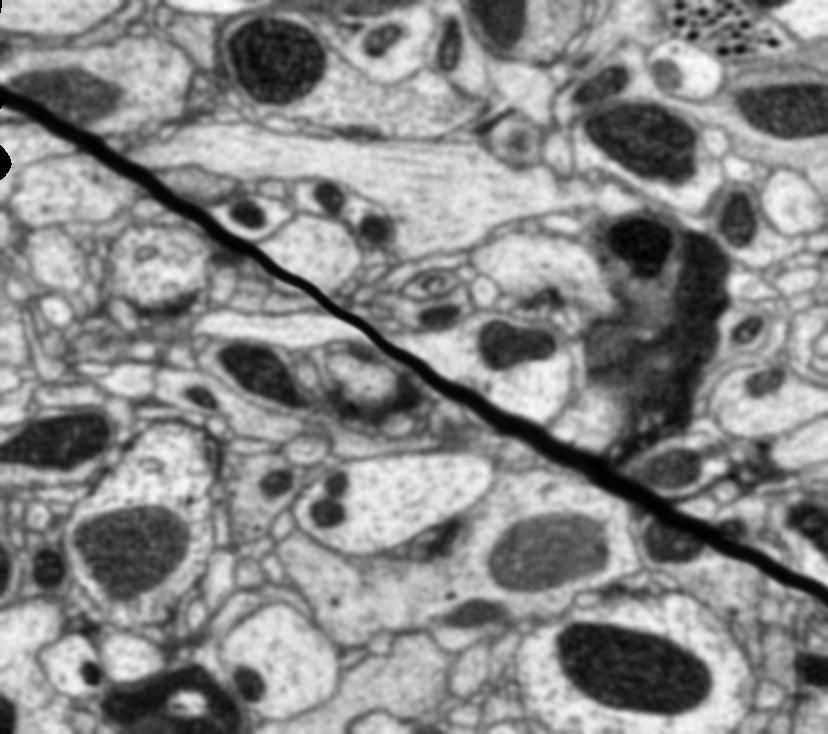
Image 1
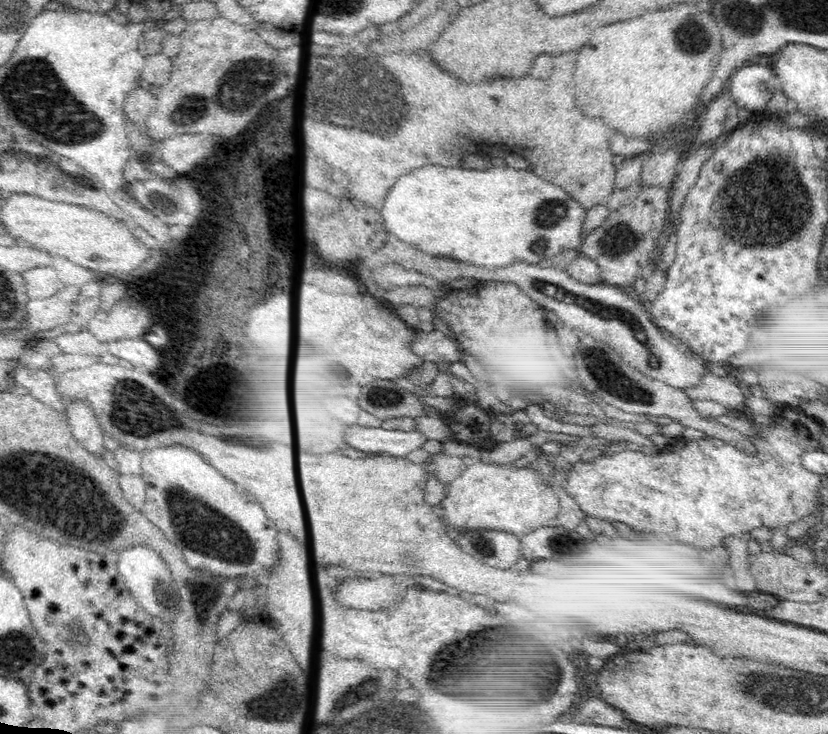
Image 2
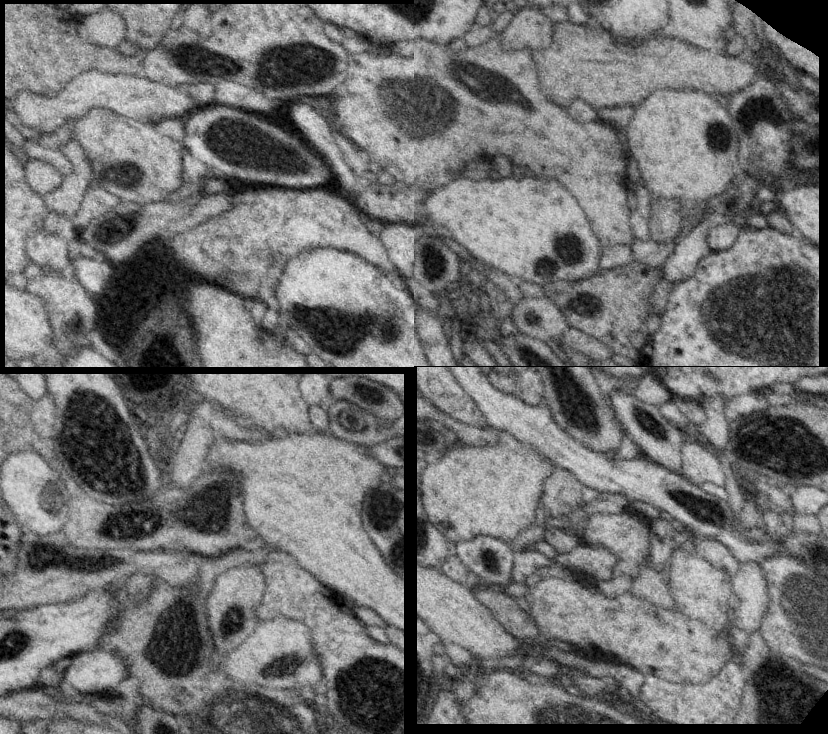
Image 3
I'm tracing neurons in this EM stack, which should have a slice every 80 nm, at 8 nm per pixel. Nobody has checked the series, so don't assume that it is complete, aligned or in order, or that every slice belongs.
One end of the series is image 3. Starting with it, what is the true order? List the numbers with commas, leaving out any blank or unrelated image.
3, 1, 2

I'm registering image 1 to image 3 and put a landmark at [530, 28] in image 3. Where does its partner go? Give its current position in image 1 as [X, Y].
[462, 688]

